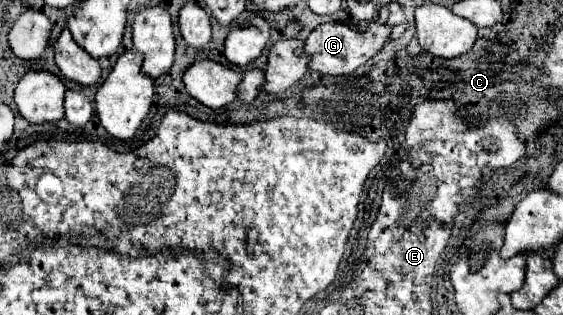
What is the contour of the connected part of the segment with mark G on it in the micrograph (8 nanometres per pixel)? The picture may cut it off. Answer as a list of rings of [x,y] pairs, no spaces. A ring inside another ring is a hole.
[[[335,21],[323,23],[315,27],[305,41],[305,53],[311,57],[309,69],[315,69],[323,75],[349,75],[357,67],[361,67],[367,59],[371,59],[375,53],[379,53],[389,35],[391,35],[391,29],[375,21],[363,29],[353,29],[345,23],[335,23]]]

